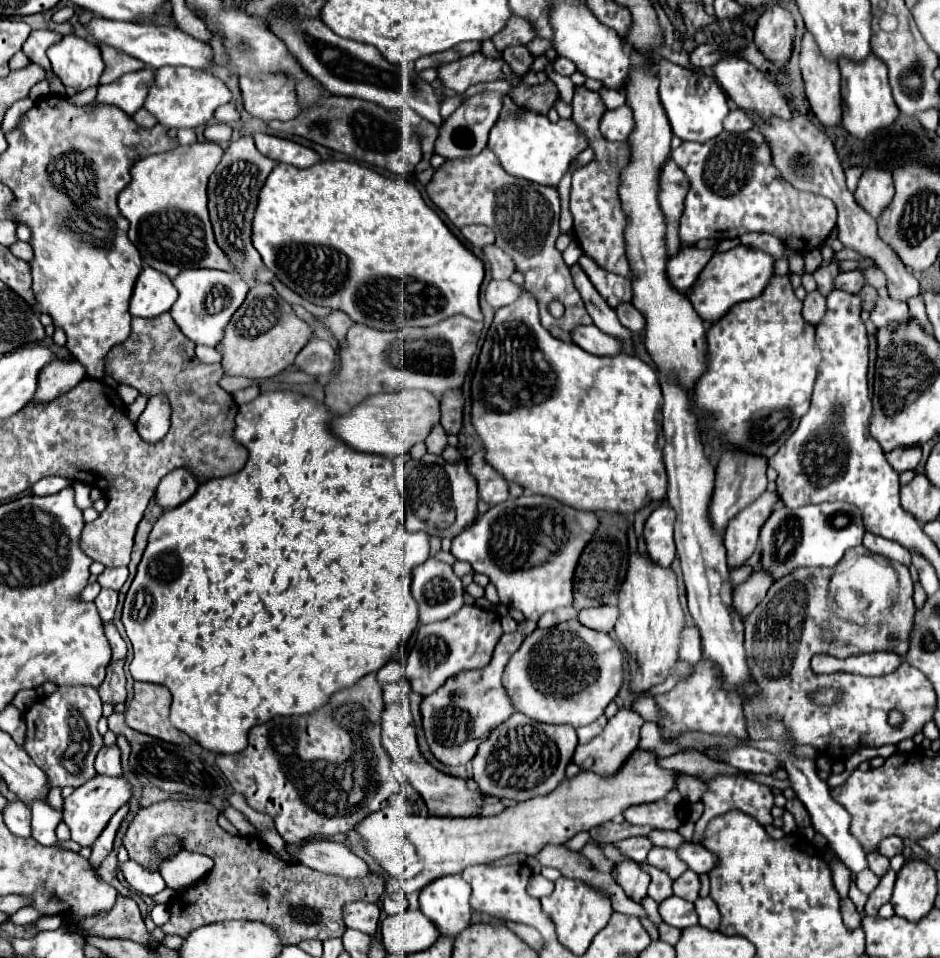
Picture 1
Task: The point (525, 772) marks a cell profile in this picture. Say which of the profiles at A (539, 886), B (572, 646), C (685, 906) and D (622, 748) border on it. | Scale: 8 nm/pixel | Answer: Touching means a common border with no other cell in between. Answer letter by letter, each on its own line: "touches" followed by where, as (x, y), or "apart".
A: apart
B: touches (545, 722)
C: apart
D: touches (574, 752)

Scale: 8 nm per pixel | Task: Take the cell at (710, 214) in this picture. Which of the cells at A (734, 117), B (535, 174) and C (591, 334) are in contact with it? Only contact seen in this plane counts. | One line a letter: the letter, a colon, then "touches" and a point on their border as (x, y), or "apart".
A: touches (737, 132)
B: apart
C: apart

